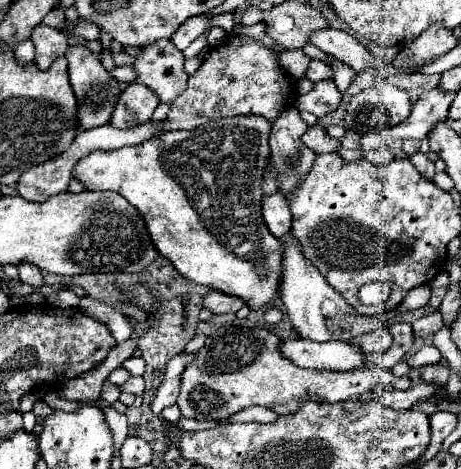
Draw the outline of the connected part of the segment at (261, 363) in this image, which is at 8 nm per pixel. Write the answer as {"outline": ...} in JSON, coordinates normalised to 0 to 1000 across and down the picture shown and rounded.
{"outline":[[[482,695],[447,721],[443,742],[425,768],[395,797],[395,832],[386,866],[395,887],[443,896],[495,896],[503,883],[538,866],[573,866],[599,883],[633,883],[651,874],[668,853],[690,861],[725,861],[746,853],[777,853],[811,827],[846,823],[859,832],[889,832],[894,810],[885,802],[855,802],[833,785],[790,785],[781,793],[711,793],[651,785],[607,751],[612,725],[577,699],[538,695]]]}

